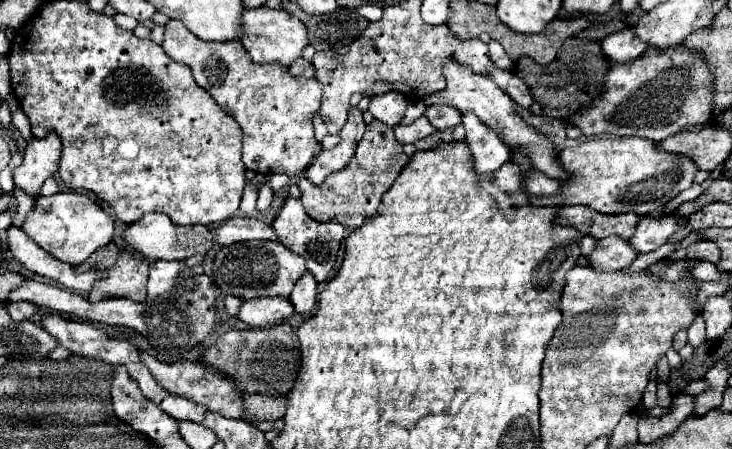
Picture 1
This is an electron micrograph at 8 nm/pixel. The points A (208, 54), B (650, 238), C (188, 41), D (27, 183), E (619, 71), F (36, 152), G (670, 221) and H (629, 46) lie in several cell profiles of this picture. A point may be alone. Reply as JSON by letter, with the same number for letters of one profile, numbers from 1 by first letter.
{"A":1,"B":2,"C":1,"D":3,"E":4,"F":3,"G":2,"H":5}

